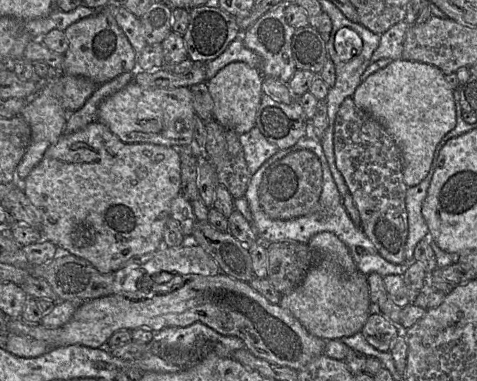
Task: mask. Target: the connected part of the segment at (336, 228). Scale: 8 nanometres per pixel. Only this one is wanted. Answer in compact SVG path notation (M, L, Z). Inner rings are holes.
M305 136L301 138L293 147L285 150L279 150L278 153L268 159L266 164L263 164L258 169L258 171L251 176L244 197L246 198L250 211L252 213L253 229L255 230L258 239L263 243L270 244L284 240L293 240L301 243L308 243L314 235L320 232L331 232L348 247L358 270L363 275L369 275L371 273L377 273L382 277L390 274L403 275L408 268L408 263L393 264L385 260L378 253L370 239L365 235L362 228L360 226L357 226L352 221L348 212L341 203L341 196L332 177L326 157L323 153L321 141L316 137ZM300 149L307 149L313 152L318 157L321 164L322 192L320 195L320 210L314 212L313 214L300 216L298 218L289 220L272 219L264 213L259 201L259 189L263 176L269 170L268 167L276 162L278 159L281 159L287 154Z

